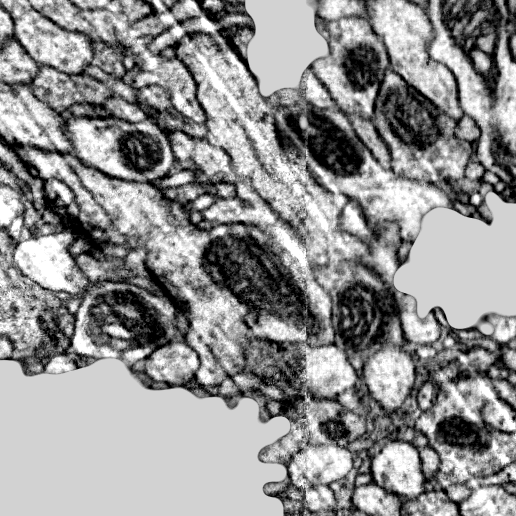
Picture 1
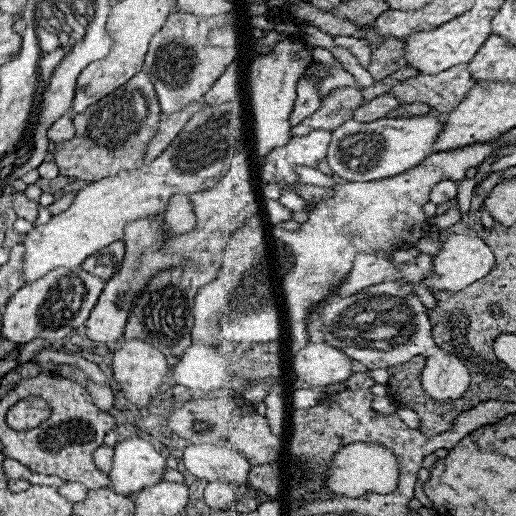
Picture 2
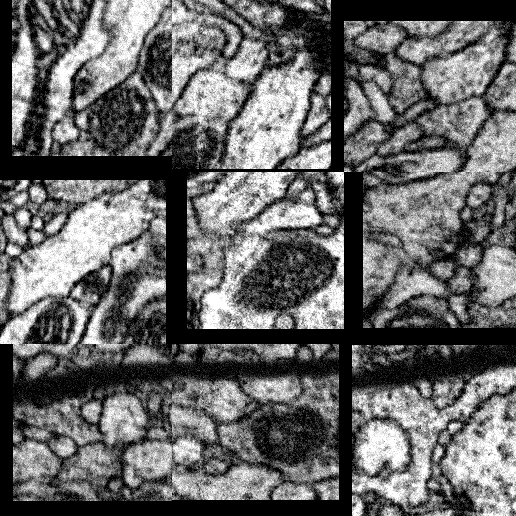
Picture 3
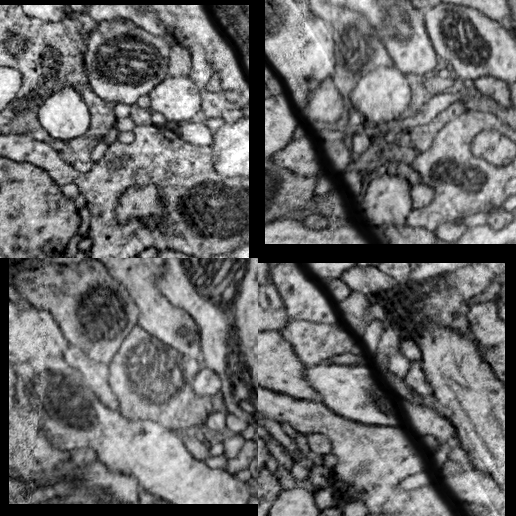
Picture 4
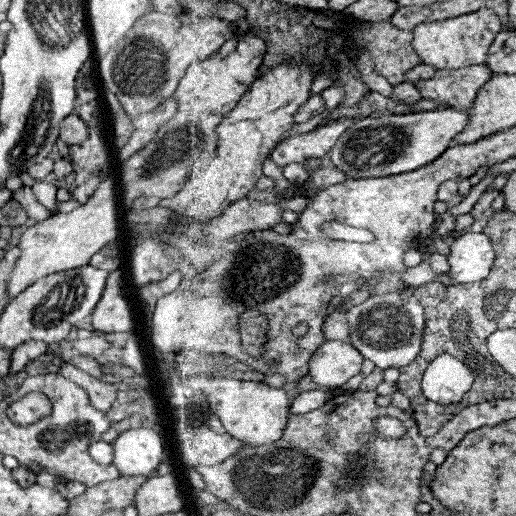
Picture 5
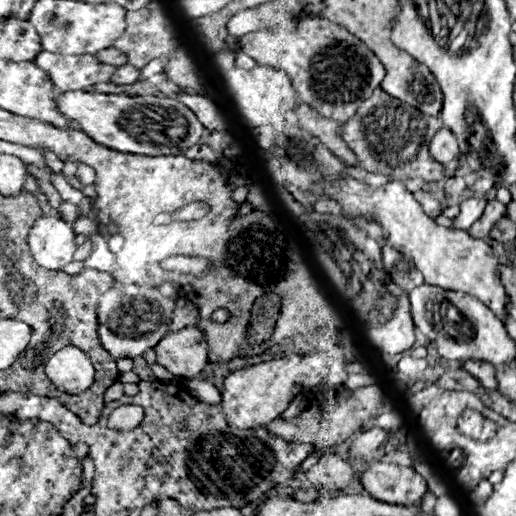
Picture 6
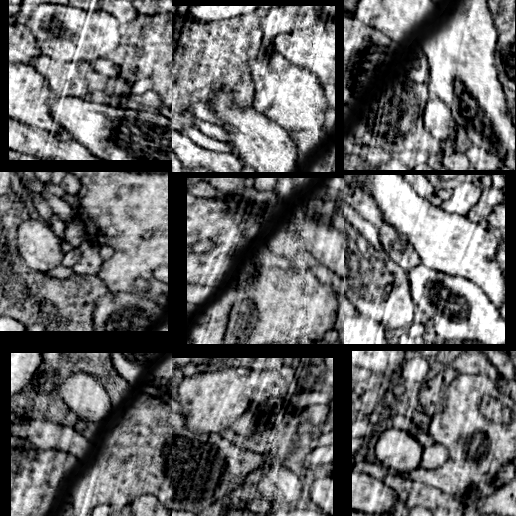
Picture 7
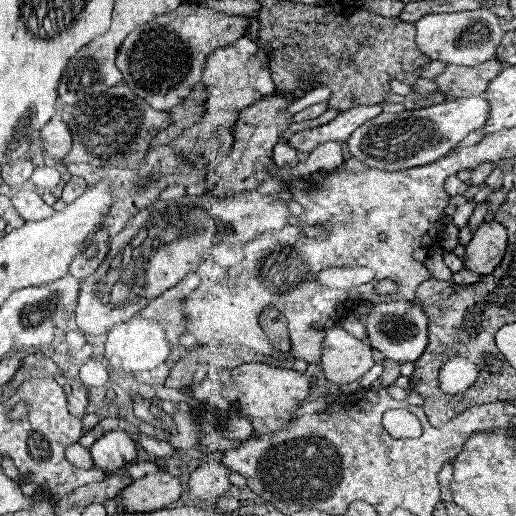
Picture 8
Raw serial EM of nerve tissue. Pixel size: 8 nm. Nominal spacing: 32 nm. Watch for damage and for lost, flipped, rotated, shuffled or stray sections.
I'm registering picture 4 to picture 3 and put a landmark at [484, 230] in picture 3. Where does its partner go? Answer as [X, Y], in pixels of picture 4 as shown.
[312, 476]

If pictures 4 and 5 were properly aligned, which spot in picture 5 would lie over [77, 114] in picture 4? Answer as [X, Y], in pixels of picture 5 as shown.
[433, 379]

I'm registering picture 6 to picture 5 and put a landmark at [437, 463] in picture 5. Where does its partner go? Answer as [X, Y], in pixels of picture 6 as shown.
[80, 454]

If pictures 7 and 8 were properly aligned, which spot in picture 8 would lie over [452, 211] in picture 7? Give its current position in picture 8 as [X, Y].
[40, 217]

